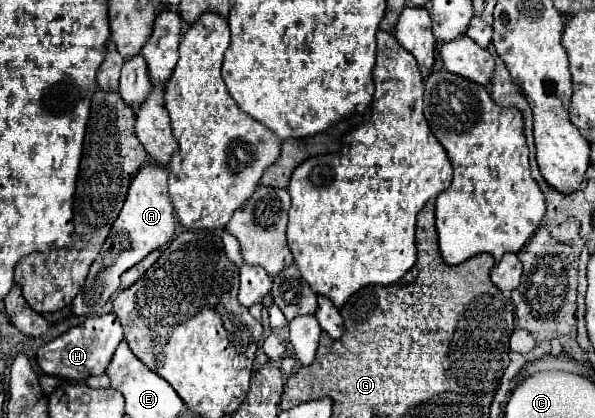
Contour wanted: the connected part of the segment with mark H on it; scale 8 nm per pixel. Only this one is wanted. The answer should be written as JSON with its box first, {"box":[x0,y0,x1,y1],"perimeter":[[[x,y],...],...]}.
{"box":[35,313,123,381],"perimeter":[[[115,313],[87,317],[85,323],[77,325],[77,327],[69,329],[67,333],[55,337],[53,341],[41,345],[35,353],[37,367],[45,375],[55,375],[55,377],[71,379],[71,381],[83,381],[89,375],[101,375],[105,371],[105,367],[109,365],[121,339],[123,339],[123,327]]]}

